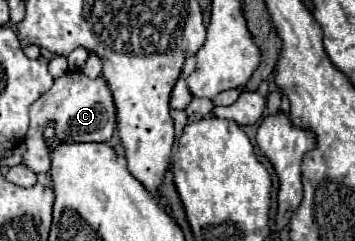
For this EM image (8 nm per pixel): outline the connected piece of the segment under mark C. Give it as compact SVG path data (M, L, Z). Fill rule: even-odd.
M70 70L60 78L54 78L52 88L42 94L30 106L30 128L26 134L26 166L30 166L36 174L50 170L50 146L44 140L44 128L48 124L56 126L54 138L56 142L108 142L116 130L116 106L112 92L102 76L88 78L80 70Z

